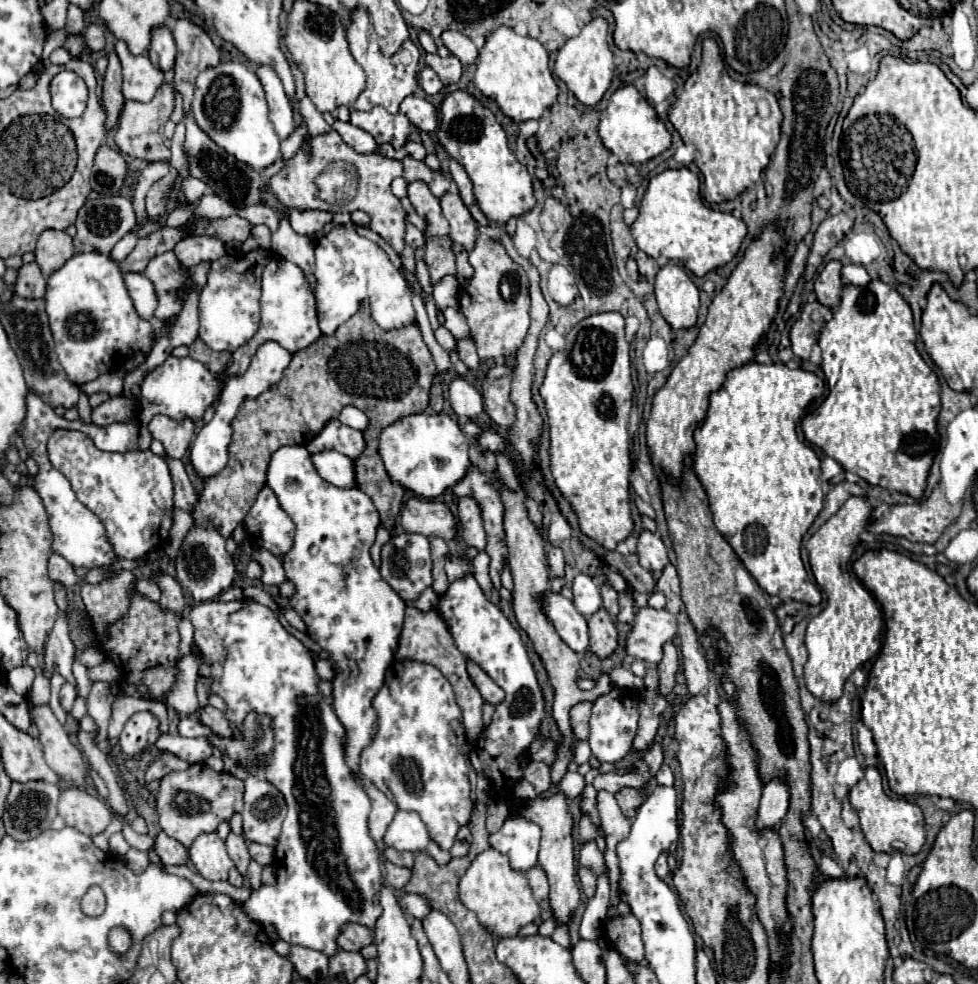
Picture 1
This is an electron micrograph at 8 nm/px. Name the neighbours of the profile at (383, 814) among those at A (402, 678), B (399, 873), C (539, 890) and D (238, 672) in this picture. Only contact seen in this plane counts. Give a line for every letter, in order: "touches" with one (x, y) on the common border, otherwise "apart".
A: touches (382, 792)
B: apart
C: apart
D: touches (369, 811)

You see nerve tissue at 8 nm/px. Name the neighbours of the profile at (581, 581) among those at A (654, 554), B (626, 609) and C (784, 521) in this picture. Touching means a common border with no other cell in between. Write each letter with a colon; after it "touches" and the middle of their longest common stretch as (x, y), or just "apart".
A: apart
B: apart
C: apart

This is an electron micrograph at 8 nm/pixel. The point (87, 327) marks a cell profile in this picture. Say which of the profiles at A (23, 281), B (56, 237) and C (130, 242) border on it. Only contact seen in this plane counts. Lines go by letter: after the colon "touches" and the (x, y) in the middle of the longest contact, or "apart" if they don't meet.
A: touches (46, 287)
B: touches (60, 266)
C: touches (113, 259)

